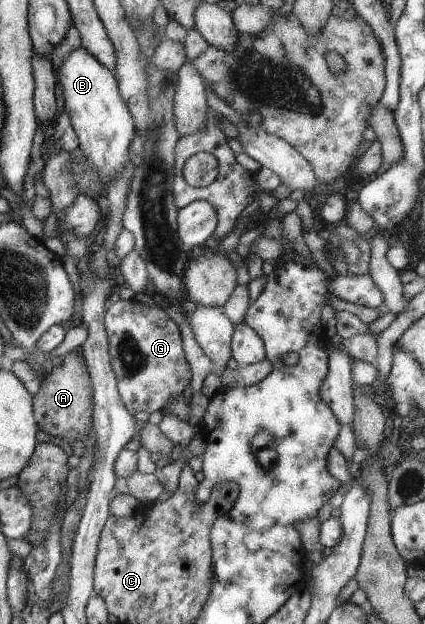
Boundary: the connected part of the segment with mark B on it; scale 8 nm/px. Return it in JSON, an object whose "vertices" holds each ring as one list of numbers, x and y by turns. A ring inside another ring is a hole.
{"vertices":[[82,45,61,62,56,80,62,88,64,110,76,135,78,149,84,152,86,160,96,174,100,174,106,187,112,182,114,174,130,162,128,146,135,136,134,120,121,100,117,80]]}

